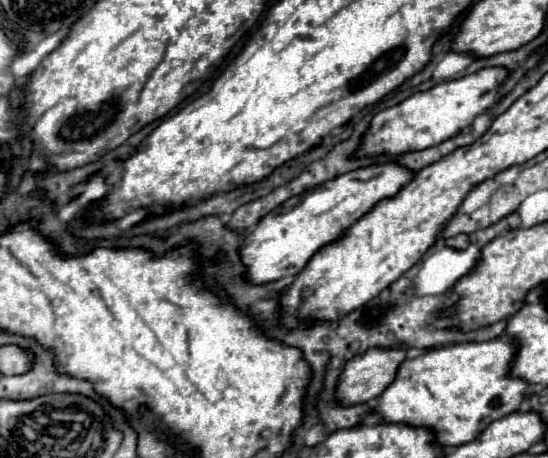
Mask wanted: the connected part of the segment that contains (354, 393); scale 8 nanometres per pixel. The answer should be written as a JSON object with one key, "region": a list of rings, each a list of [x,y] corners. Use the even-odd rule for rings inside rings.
{"region":[[[372,347],[366,353],[356,355],[344,365],[344,373],[340,377],[338,385],[338,399],[342,405],[356,405],[356,403],[368,403],[382,395],[382,391],[396,379],[398,367],[406,359],[406,349],[404,347],[392,347],[392,349],[382,349],[382,347]]]}

